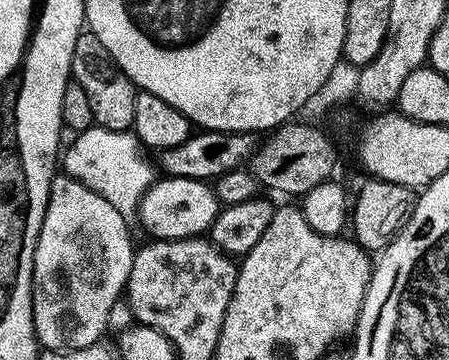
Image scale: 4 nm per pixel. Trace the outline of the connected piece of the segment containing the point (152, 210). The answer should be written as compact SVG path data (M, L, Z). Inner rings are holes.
M170 175L155 179L143 194L137 209L137 221L151 233L153 239L186 239L209 231L218 215L220 203L213 187L190 177Z

